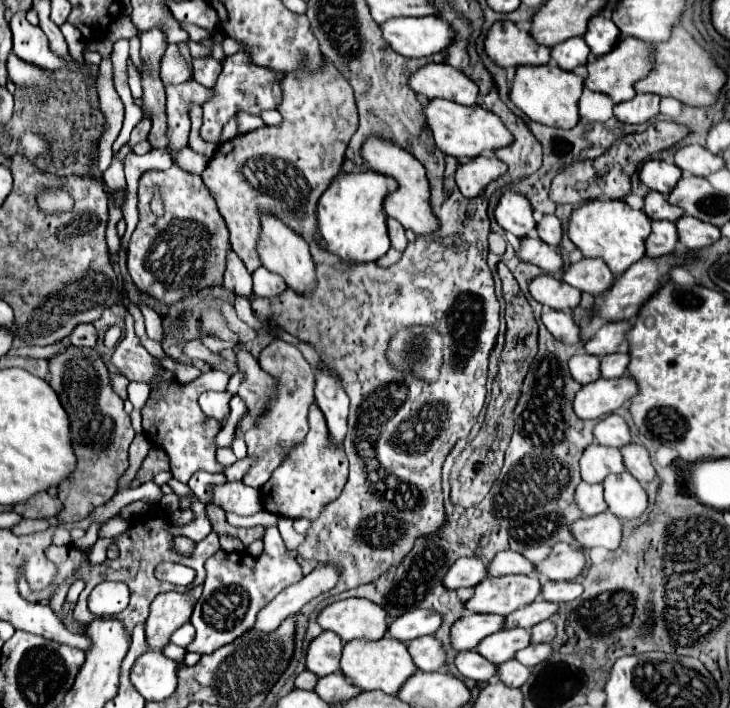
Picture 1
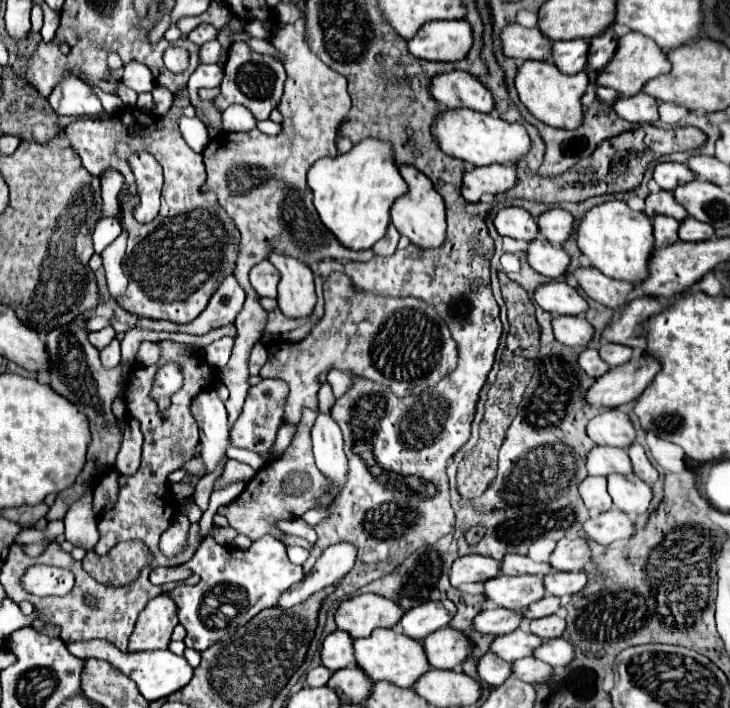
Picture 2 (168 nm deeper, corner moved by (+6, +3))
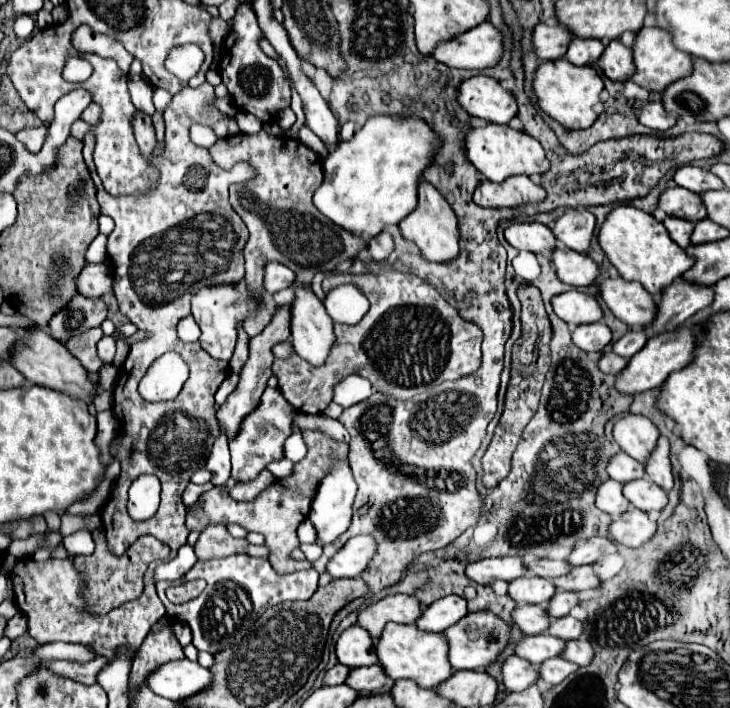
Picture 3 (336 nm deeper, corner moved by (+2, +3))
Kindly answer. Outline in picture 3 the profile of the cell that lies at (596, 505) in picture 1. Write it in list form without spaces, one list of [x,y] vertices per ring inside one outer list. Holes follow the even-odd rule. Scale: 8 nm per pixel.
[[[616,480],[602,482],[596,492],[596,506],[612,518],[618,518],[622,512],[626,512],[628,500],[622,496],[622,484]]]

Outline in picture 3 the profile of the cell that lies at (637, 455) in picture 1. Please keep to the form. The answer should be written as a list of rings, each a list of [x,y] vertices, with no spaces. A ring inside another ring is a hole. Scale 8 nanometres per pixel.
[[[664,436],[658,438],[654,452],[646,460],[646,474],[662,490],[670,490],[674,484],[674,478],[670,472],[670,446],[668,446],[668,440]]]

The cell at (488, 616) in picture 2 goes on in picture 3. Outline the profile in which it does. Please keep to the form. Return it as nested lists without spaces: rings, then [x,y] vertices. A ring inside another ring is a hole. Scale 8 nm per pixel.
[[[526,604],[526,606],[516,606],[512,610],[512,624],[520,628],[522,634],[542,634],[550,626],[550,620],[544,608]]]

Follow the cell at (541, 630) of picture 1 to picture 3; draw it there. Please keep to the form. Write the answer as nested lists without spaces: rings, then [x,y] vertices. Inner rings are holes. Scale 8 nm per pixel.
[[[562,616],[562,618],[554,618],[548,626],[548,634],[550,636],[556,636],[556,638],[562,638],[562,640],[574,640],[582,634],[582,622],[578,622],[576,618],[572,616]]]

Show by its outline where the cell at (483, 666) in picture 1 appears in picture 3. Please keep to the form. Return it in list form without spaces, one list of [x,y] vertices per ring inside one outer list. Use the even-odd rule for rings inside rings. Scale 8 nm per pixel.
[[[510,656],[502,664],[502,682],[508,692],[520,692],[538,680],[538,666],[522,660],[518,656]]]

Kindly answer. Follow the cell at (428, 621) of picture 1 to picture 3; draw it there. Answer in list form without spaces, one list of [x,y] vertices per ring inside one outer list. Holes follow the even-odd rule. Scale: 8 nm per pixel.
[[[444,596],[432,602],[422,616],[416,620],[416,626],[424,632],[444,632],[448,626],[456,624],[468,614],[466,600],[460,596]]]

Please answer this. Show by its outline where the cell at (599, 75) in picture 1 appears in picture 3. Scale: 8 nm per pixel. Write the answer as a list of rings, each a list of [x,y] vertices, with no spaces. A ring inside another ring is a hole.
[[[642,26],[636,32],[636,40],[632,46],[632,54],[634,54],[634,68],[636,72],[630,76],[630,80],[642,88],[646,88],[648,92],[660,94],[668,84],[676,82],[682,76],[690,74],[690,64],[692,64],[692,56],[688,56],[686,52],[678,52],[678,48],[672,46],[670,34],[662,28],[656,26]]]

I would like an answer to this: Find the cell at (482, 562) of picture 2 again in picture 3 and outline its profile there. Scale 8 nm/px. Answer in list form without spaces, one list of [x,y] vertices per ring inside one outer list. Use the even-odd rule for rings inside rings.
[[[504,556],[504,558],[484,558],[478,562],[470,562],[466,566],[466,576],[478,584],[490,584],[492,580],[514,580],[524,576],[526,568],[520,558]]]

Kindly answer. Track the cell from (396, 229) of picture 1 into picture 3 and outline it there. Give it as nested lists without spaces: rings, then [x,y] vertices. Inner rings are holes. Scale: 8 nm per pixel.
[[[380,232],[378,236],[374,236],[370,242],[368,242],[368,254],[370,258],[374,258],[376,262],[382,262],[386,260],[394,250],[394,240],[388,232]]]

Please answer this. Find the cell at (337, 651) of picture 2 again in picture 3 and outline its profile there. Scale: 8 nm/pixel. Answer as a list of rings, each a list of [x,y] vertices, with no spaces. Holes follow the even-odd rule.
[[[350,626],[340,634],[336,642],[336,658],[348,668],[372,666],[378,662],[374,656],[374,642],[370,634],[360,626]]]

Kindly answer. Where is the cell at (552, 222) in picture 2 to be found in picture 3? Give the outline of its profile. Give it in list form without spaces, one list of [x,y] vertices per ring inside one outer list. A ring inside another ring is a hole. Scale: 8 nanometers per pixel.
[[[568,208],[556,222],[554,222],[554,236],[568,248],[576,252],[586,252],[590,246],[590,238],[596,226],[594,214],[584,208]]]

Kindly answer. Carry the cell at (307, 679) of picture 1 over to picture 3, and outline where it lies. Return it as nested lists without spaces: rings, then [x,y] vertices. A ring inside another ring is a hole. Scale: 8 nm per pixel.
[[[336,664],[336,666],[332,666],[330,670],[326,670],[326,674],[324,674],[324,684],[328,684],[328,686],[344,684],[344,680],[346,680],[348,672],[350,672],[350,670],[348,670],[346,666],[342,666],[342,664]]]

